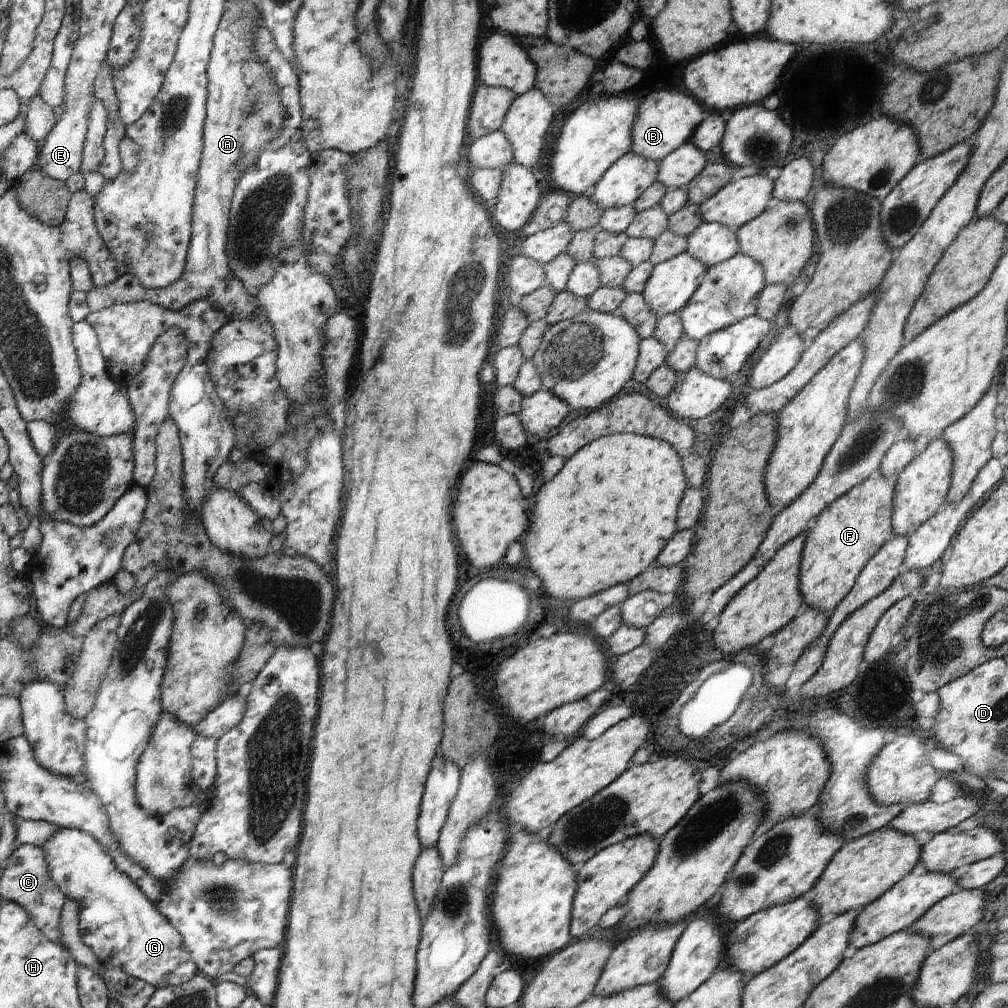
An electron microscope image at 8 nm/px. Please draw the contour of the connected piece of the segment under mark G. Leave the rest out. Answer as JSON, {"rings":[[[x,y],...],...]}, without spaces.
{"rings":[[[76,829],[59,830],[43,847],[49,875],[58,890],[68,899],[74,899],[79,908],[79,931],[84,944],[92,949],[95,957],[116,969],[122,969],[134,978],[143,980],[155,989],[184,984],[199,974],[199,968],[191,960],[182,935],[162,916],[148,897],[128,875],[121,873],[108,851],[88,833]]]}

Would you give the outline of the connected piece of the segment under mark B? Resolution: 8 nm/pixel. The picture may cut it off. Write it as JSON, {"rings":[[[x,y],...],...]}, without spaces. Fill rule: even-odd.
{"rings":[[[656,91],[638,96],[637,111],[631,126],[631,152],[661,161],[680,145],[690,142],[696,127],[707,117],[708,111],[697,99],[682,92]]]}

